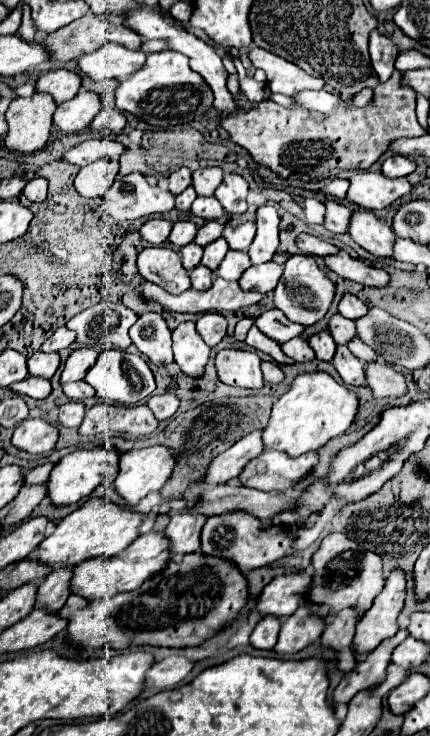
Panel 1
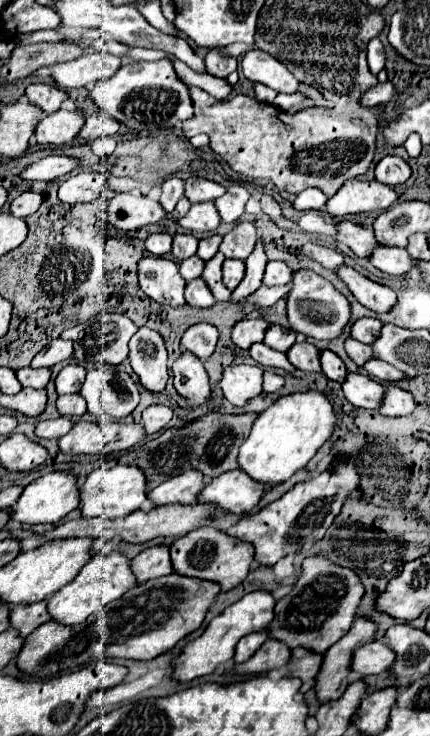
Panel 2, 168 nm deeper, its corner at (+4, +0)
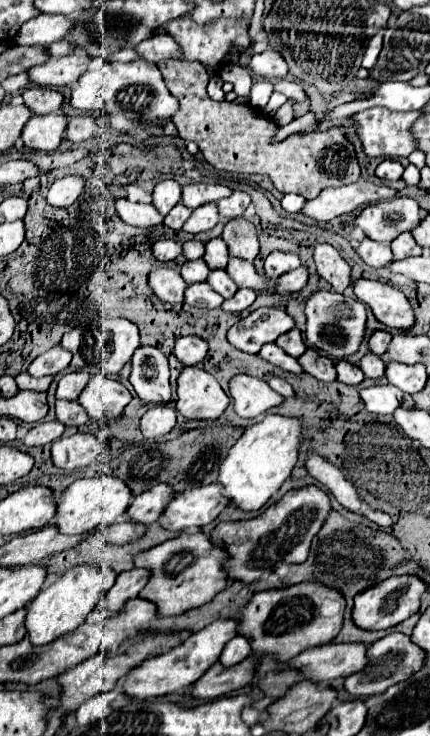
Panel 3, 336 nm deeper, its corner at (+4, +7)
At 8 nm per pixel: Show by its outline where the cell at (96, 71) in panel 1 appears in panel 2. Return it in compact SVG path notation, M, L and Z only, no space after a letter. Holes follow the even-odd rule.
M92 52L70 62L54 64L52 78L64 90L94 86L98 80L114 76L120 66L122 66L122 60L114 54Z

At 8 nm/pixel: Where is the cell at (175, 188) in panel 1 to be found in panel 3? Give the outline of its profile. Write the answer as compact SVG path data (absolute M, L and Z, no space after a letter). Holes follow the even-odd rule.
M160 181L156 187L154 187L154 193L152 193L152 205L162 213L162 215L168 215L168 211L180 203L180 197L182 197L182 187L176 183L176 181Z

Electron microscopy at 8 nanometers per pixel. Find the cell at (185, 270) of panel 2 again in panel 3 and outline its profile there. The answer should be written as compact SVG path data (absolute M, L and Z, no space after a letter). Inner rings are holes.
M196 259L196 261L186 261L182 267L180 267L180 273L182 273L182 279L192 285L192 283L202 283L208 279L208 265L204 259Z

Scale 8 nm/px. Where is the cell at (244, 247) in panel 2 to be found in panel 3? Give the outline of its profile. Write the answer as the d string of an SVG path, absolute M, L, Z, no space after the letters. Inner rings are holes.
M244 217L232 219L226 223L222 239L226 241L230 249L230 257L254 261L258 255L258 239L256 239L256 229L250 221Z

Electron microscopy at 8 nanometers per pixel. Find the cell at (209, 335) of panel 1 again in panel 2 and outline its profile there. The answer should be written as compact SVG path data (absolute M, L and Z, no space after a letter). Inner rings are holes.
M200 322L200 324L194 324L190 326L184 336L182 336L182 342L180 346L196 356L200 356L200 360L206 360L212 352L214 352L214 346L218 342L218 328L214 324L208 324L208 322Z

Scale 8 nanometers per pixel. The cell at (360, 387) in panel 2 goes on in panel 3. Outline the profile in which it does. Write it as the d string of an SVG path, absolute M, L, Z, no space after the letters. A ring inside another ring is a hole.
M374 385L374 387L362 389L360 397L366 409L378 415L392 415L398 407L414 409L414 399L408 393L396 389L394 385Z

